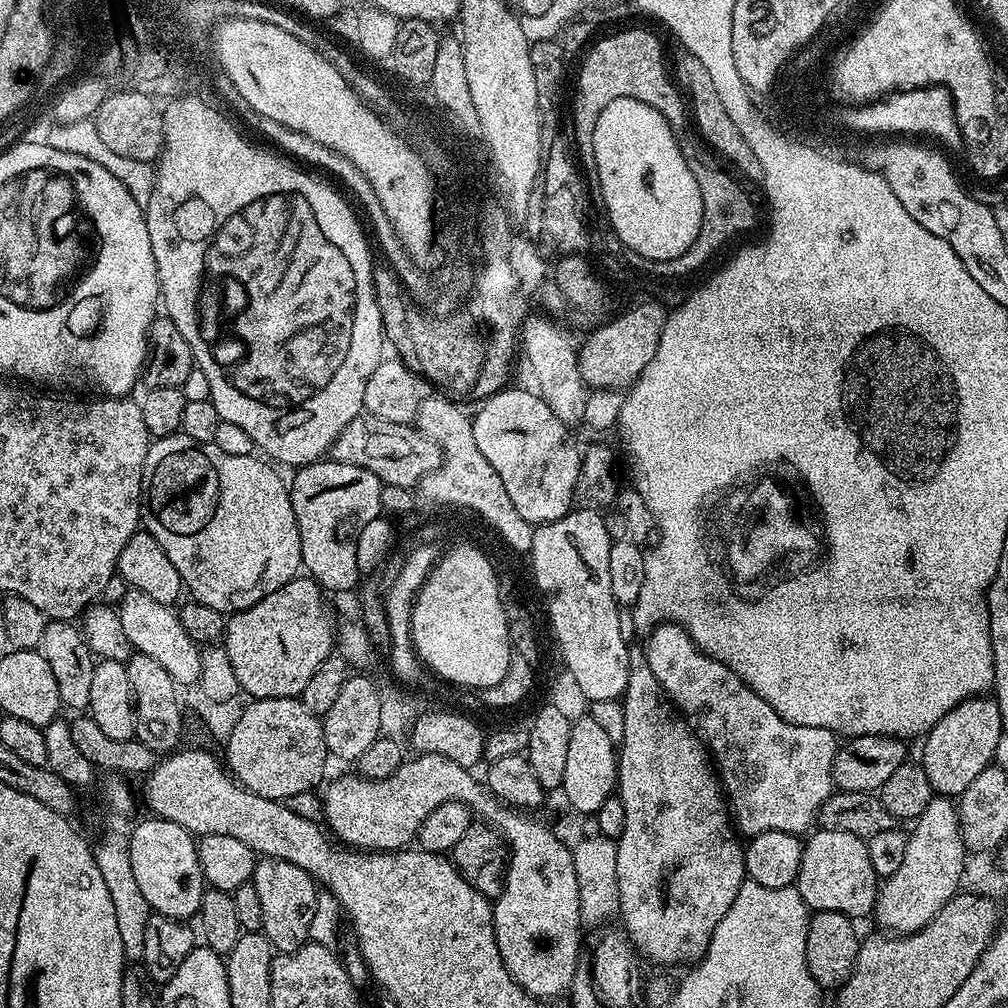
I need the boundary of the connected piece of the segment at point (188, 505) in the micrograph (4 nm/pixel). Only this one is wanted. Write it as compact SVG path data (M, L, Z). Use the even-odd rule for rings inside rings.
M183 434L149 443L140 495L142 528L162 546L166 558L174 562L174 570L178 570L187 595L192 595L189 597L195 603L225 614L241 612L297 579L302 568L298 518L294 518L289 485L275 470L259 455L226 454L216 444L198 442Z

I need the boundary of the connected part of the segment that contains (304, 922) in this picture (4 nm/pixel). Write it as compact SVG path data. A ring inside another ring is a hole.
M257 859L251 884L258 890L262 906L262 931L277 953L293 952L309 943L310 922L316 909L317 881L302 866L285 860Z

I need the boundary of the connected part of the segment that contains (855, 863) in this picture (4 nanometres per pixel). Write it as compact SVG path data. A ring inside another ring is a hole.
M825 828L813 831L807 839L803 841L802 862L794 885L798 894L802 894L802 902L806 902L813 913L837 912L853 918L871 917L876 907L878 877L874 866L870 866L867 839Z

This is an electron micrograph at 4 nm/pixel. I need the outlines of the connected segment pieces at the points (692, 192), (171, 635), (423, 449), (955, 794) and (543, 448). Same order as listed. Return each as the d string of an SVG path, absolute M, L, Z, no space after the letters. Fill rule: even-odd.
M620 97L615 99L614 102L610 102L606 110L602 110L602 114L598 117L597 125L594 126L593 142L594 162L598 164L598 172L596 174L599 184L598 194L604 199L604 208L606 210L604 212L617 238L619 238L629 250L636 252L641 261L646 259L673 260L682 254L686 254L686 250L698 236L699 227L702 226L702 193L698 190L698 182L695 181L695 176L691 173L688 160L680 153L680 147L674 138L674 134L670 130L670 126L666 122L666 118L662 118L662 114L658 114L658 110L654 110L654 106L648 106L644 102L640 102L634 98Z
M132 590L125 595L123 600L119 601L118 611L122 622L122 630L126 630L126 638L130 638L135 651L150 654L150 658L154 658L154 662L159 662L166 670L166 674L170 674L170 678L176 680L177 685L195 685L199 681L201 645L192 640L190 634L186 634L179 615L169 605L154 602L154 598L150 598L146 593Z
M361 414L355 416L338 434L330 449L331 459L358 466L362 470L370 470L381 482L381 485L402 486L415 489L420 479L436 471L442 463L440 447L424 435L419 427L412 424L386 422L386 418L378 418Z
M987 695L970 696L954 710L950 710L923 737L923 768L933 793L949 798L959 798L966 786L982 774L996 758L996 747L1001 736L1005 735L1002 714L995 699Z
M519 386L495 392L477 408L472 416L474 442L502 478L514 510L533 526L554 522L573 511L574 497L568 493L568 440L573 436L569 425L558 422L542 398Z

